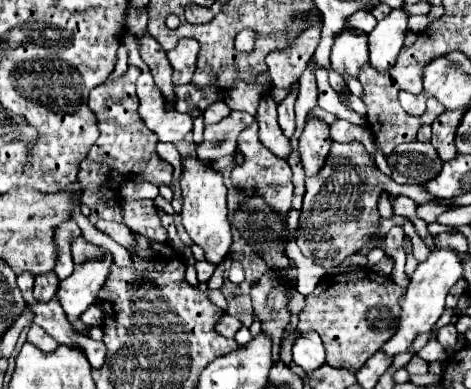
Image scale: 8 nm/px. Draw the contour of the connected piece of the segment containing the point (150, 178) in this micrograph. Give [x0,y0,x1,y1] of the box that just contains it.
[78,66,172,220]

